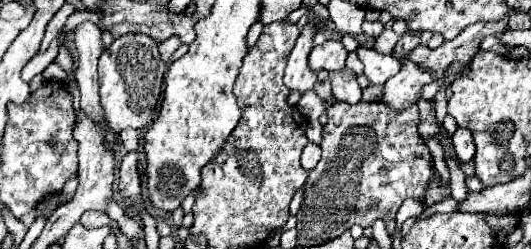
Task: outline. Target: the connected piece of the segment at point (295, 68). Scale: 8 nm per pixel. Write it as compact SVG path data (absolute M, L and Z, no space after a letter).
M307 23L293 47L293 51L289 53L289 59L287 59L287 67L285 67L285 85L291 89L291 91L309 91L313 89L315 81L317 81L317 73L309 69L307 65L307 57L309 57L309 51L313 49L313 37L317 35L319 31L319 25L317 23Z

